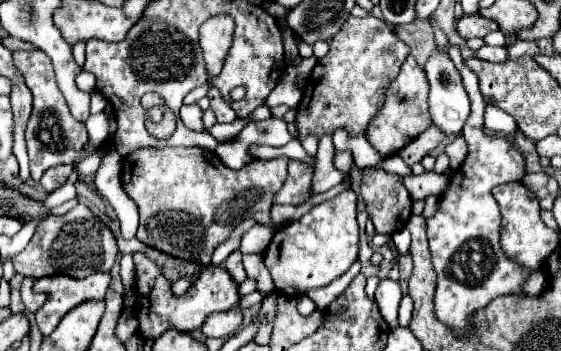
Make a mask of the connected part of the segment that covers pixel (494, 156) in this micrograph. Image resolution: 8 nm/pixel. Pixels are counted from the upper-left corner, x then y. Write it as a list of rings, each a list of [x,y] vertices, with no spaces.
[[[449,45],[449,57],[459,69],[465,89],[471,99],[471,115],[465,123],[463,139],[469,145],[469,153],[463,165],[449,179],[449,189],[441,195],[439,211],[427,219],[427,237],[433,257],[433,269],[437,273],[435,313],[437,317],[453,325],[455,331],[465,331],[465,319],[469,313],[485,307],[491,299],[505,293],[523,293],[523,279],[527,269],[505,257],[500,247],[501,215],[491,189],[501,183],[509,183],[523,177],[525,159],[513,147],[511,141],[487,135],[481,127],[481,115],[485,115],[485,101],[479,93],[477,77],[465,67],[459,45]]]

